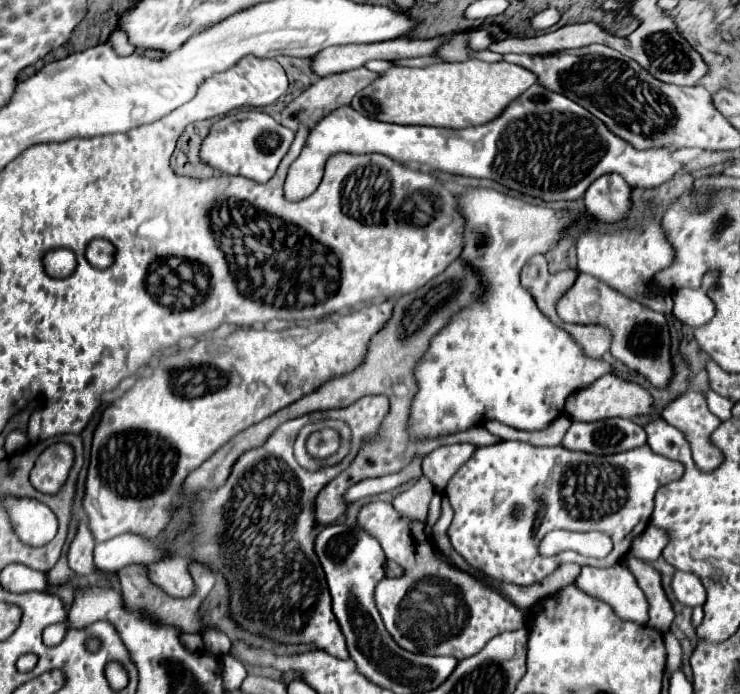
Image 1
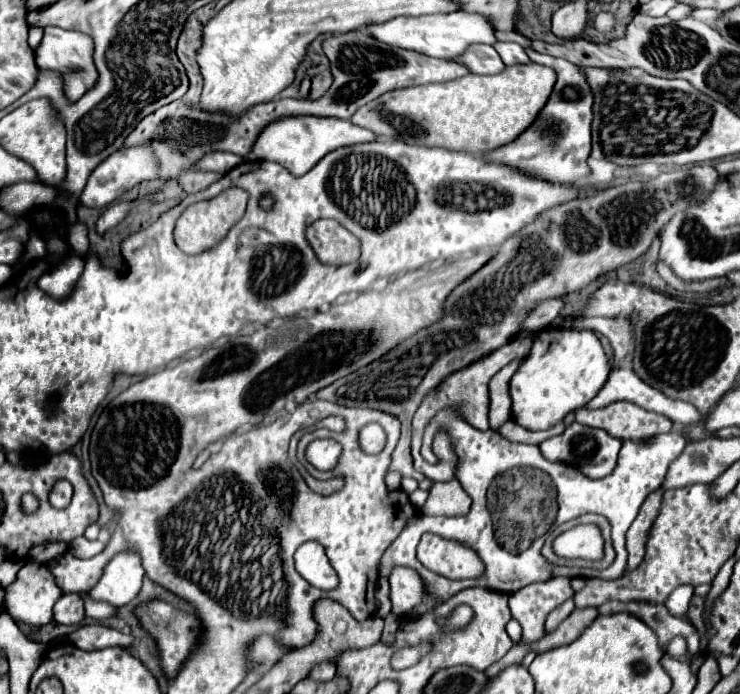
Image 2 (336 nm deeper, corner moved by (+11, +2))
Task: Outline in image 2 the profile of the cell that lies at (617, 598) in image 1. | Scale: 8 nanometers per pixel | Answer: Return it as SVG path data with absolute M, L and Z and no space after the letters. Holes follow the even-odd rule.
M674 636L672 640L670 640L670 644L668 644L668 652L672 654L672 656L684 656L686 654L686 642L684 642L684 638L680 638L680 636Z

